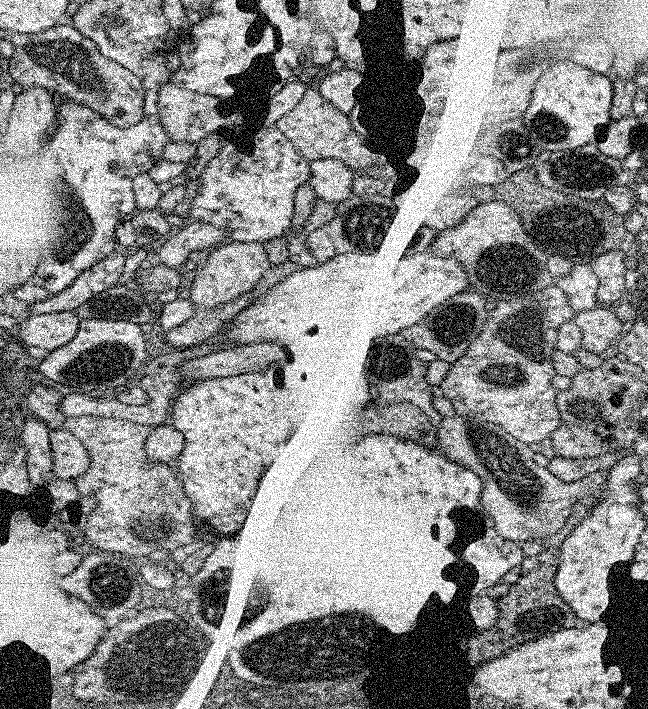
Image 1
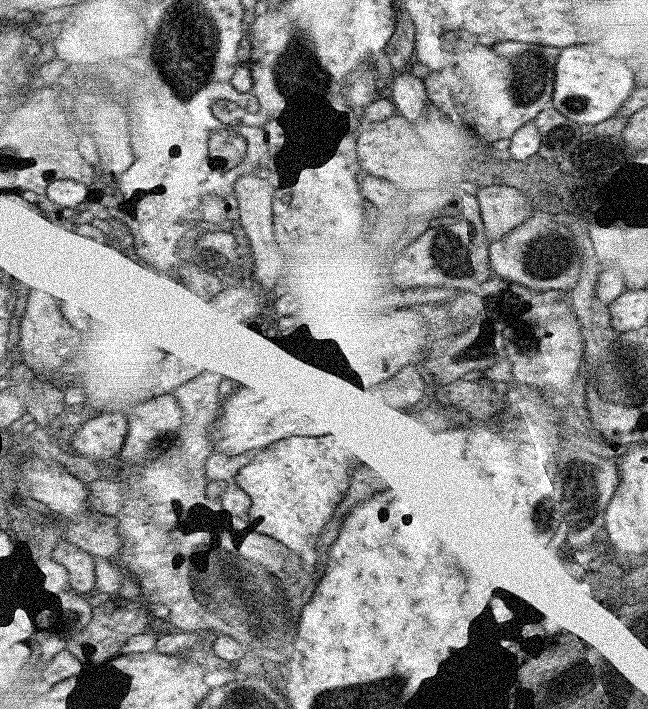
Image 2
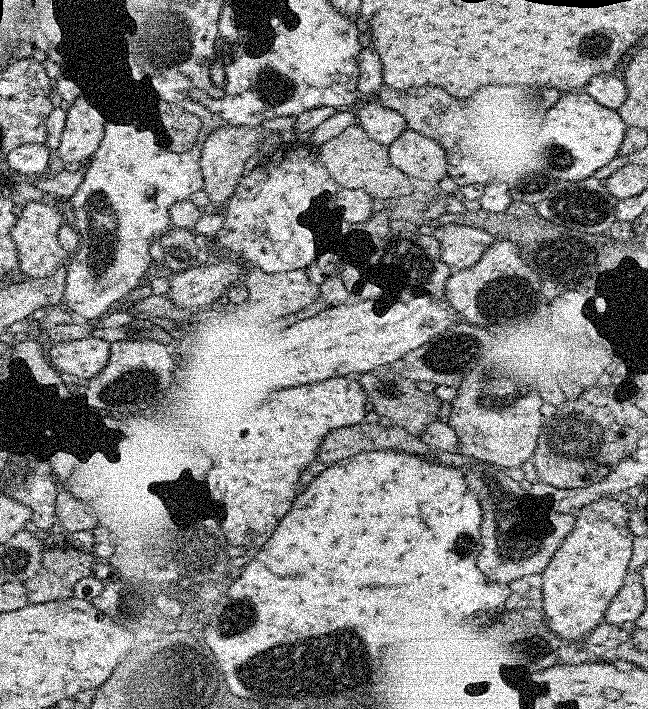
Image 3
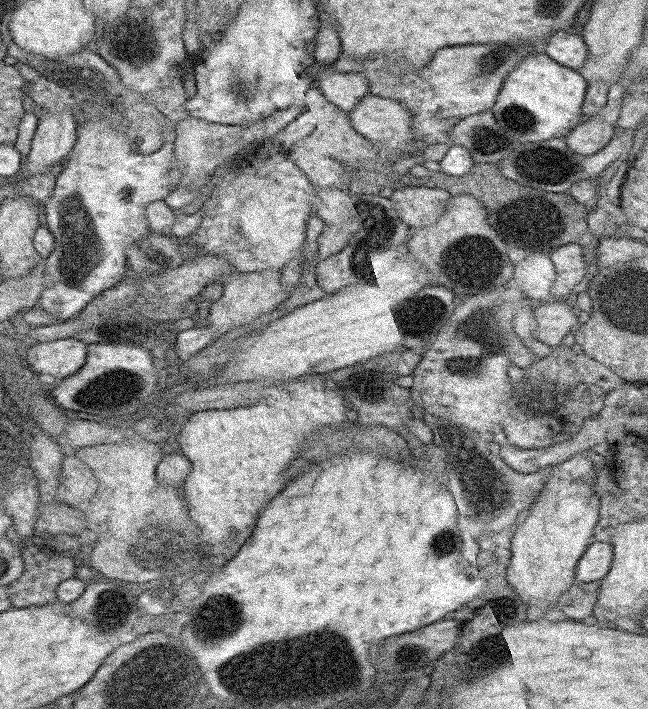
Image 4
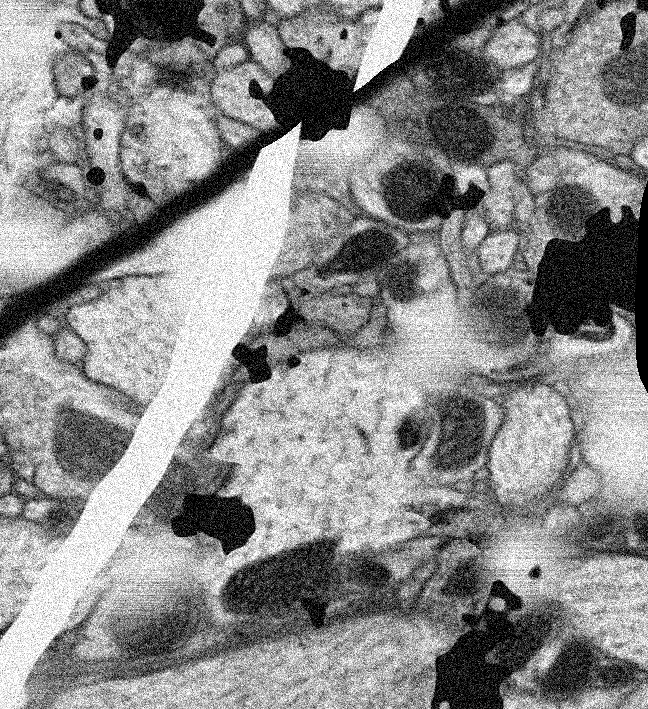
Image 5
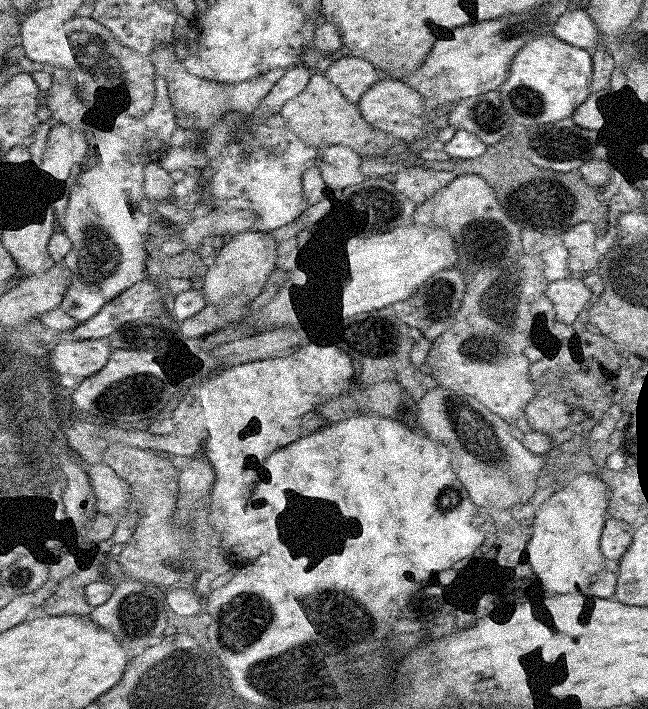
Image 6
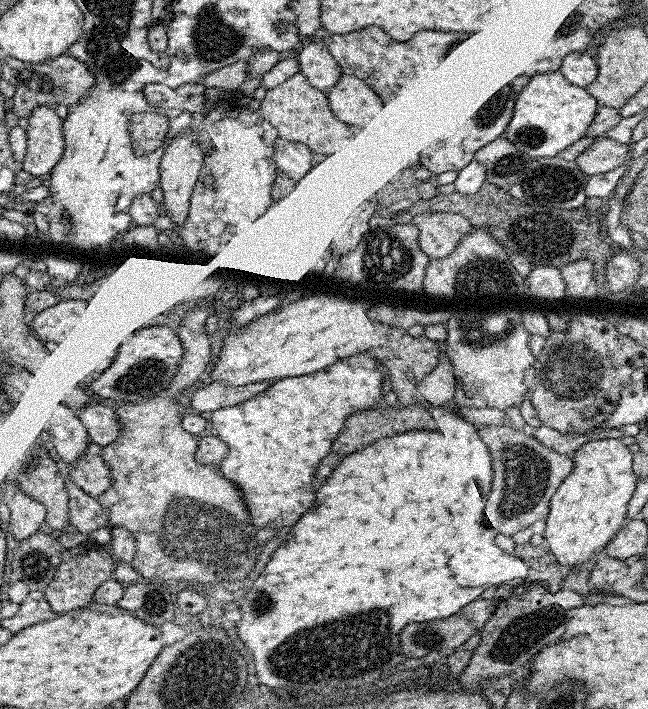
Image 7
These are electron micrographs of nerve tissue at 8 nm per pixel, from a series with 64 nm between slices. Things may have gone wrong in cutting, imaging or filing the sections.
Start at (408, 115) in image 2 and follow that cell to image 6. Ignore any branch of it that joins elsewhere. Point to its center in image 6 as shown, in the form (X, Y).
(355, 78)

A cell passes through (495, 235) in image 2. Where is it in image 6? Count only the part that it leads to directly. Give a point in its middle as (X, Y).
(419, 183)

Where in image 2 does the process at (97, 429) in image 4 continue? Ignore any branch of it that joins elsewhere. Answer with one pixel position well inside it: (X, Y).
(105, 496)

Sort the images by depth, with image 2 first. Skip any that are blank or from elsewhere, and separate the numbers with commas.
2, 5, 7, 3, 4, 1, 6

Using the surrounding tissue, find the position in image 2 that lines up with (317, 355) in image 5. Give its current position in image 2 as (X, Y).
(454, 437)

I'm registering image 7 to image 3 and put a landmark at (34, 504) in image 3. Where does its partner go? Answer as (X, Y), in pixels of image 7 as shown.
(49, 505)

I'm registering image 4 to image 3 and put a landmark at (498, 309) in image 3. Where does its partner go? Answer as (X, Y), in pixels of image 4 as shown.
(461, 270)

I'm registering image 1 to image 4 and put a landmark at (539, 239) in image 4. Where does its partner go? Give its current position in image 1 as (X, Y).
(577, 246)

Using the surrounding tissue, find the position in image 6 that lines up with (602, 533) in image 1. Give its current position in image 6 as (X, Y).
(572, 503)

